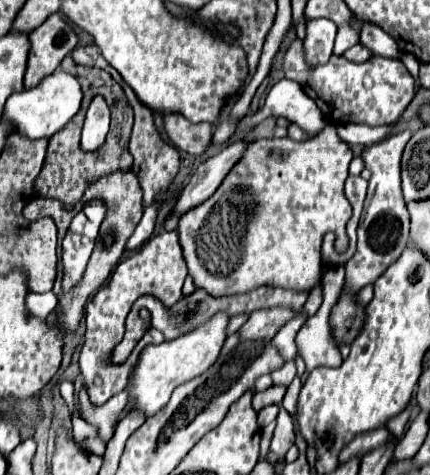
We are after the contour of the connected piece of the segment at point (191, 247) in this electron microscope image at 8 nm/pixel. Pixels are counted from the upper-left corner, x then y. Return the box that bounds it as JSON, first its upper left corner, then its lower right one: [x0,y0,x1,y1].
[179,125,351,295]

